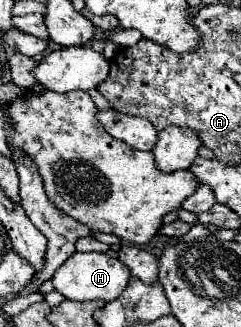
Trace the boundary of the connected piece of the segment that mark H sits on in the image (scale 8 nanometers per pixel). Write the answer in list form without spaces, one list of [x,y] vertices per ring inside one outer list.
[[[74,253],[66,259],[62,267],[56,269],[52,283],[58,293],[72,301],[114,301],[128,285],[130,271],[118,259],[112,259],[106,253]]]

